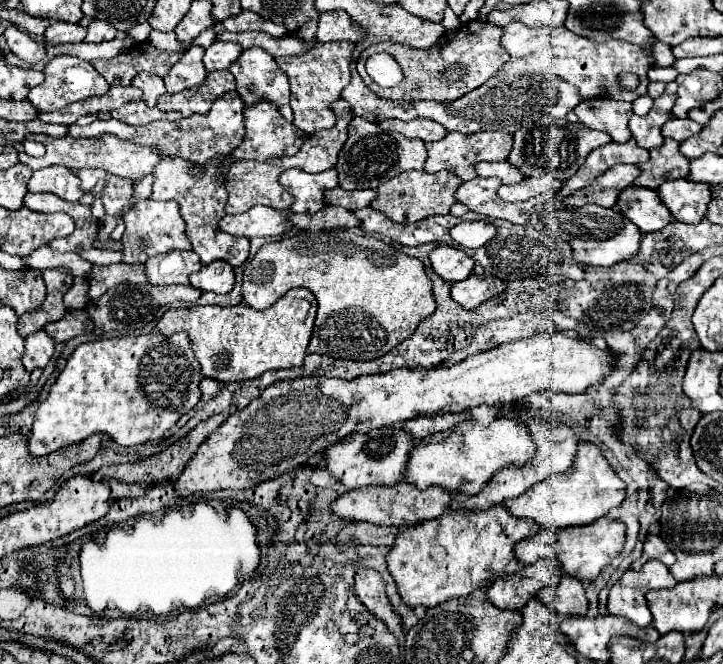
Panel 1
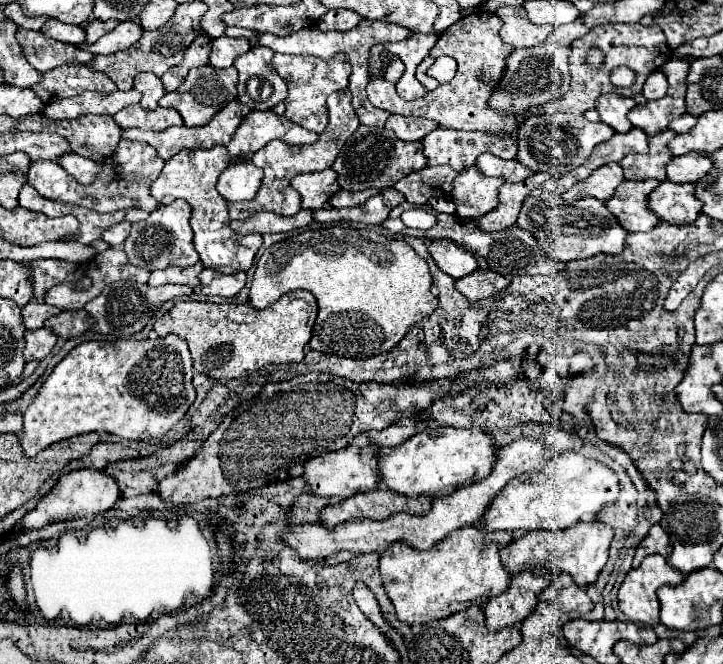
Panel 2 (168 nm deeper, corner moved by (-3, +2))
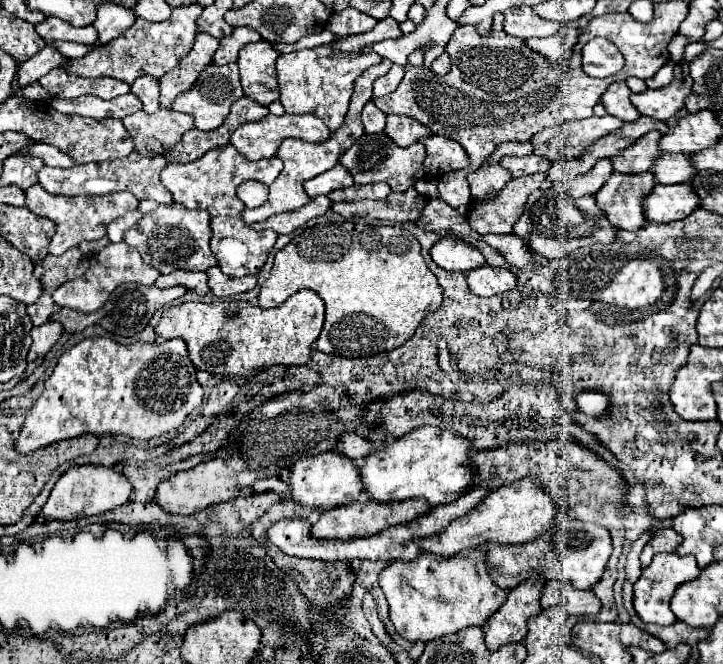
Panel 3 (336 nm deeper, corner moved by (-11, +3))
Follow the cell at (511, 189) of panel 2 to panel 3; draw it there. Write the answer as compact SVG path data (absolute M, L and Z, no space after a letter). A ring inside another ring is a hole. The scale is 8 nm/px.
M545 174L511 178L499 192L499 198L491 198L491 202L475 202L471 206L471 228L479 234L511 234L513 224L519 220L519 214L523 214L527 196L535 192L543 180Z

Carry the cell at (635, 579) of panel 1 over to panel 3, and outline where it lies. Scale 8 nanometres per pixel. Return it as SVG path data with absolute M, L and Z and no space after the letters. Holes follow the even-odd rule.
M655 554L651 566L643 568L641 572L641 578L635 582L635 598L633 598L633 604L635 604L635 610L639 614L639 618L643 622L653 622L653 624L673 624L677 618L675 614L671 612L669 608L669 602L671 602L671 596L675 592L675 588L683 582L691 582L695 580L697 576L701 574L695 558L691 556L677 556L677 554Z

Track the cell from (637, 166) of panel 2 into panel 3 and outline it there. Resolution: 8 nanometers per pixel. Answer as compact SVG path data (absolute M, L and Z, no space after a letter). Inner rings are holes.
M649 132L643 138L639 138L639 142L635 142L635 146L629 146L627 150L621 150L619 154L615 154L615 158L611 158L613 168L617 172L623 174L639 174L639 172L647 172L653 166L653 160L661 154L657 144L659 144L661 134L659 132Z

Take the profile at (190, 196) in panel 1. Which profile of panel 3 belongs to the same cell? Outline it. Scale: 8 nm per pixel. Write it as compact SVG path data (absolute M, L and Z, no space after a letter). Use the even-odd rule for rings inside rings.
M227 144L225 148L211 150L203 158L189 164L167 164L161 172L161 182L173 194L175 202L183 204L185 208L201 208L211 214L211 230L213 230L211 250L223 274L239 278L247 274L257 274L263 268L269 252L277 242L277 234L273 230L255 232L245 224L241 216L245 204L237 198L235 190L239 184L247 180L257 180L269 186L279 176L281 170L283 170L283 162L277 156L251 162L241 152L237 152L233 144Z

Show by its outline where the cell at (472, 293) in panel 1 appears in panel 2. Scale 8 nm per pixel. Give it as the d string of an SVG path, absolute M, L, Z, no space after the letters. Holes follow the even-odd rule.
M477 269L473 273L469 273L467 277L461 277L459 281L455 281L455 287L461 295L465 295L469 301L479 301L485 297L495 295L497 291L505 289L509 285L509 279L505 279L503 275L495 273L495 271L483 271Z

